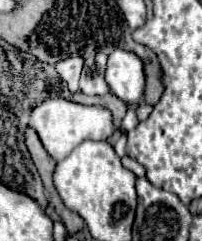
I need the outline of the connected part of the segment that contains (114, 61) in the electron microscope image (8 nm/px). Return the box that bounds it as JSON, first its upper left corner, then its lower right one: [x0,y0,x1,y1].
[105,49,145,105]

